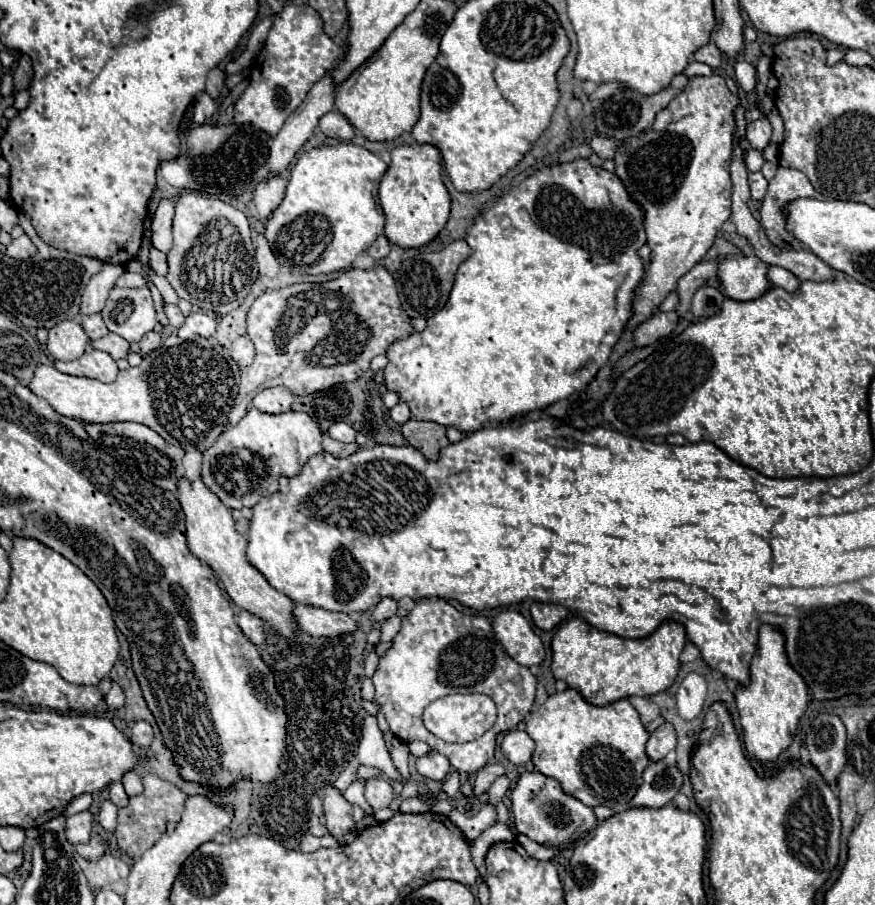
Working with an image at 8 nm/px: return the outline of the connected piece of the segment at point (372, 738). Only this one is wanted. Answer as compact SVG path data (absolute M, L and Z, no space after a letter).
M365 715L365 723L363 723L363 737L361 737L361 743L359 743L359 753L357 757L349 763L349 767L337 777L339 783L335 781L333 785L341 791L345 791L351 783L353 783L353 777L355 777L355 771L359 765L381 765L379 769L383 771L385 777L393 779L393 781L399 781L399 783L405 783L403 775L399 773L399 769L393 765L391 757L389 757L389 751L385 747L385 739L383 739L383 733L379 731L377 727L377 717L375 715Z

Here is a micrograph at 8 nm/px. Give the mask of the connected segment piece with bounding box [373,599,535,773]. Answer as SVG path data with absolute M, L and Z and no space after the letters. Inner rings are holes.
M421 599L417 601L415 609L403 619L403 627L397 633L393 647L379 659L377 671L373 675L373 685L375 685L375 703L379 703L383 707L383 713L389 721L391 731L401 739L401 741L413 741L413 739L421 739L425 743L429 743L431 749L435 749L437 753L445 755L451 763L453 769L463 771L463 773L477 773L481 767L485 767L495 753L495 741L497 735L503 731L513 731L517 729L517 725L529 715L533 701L535 701L535 677L531 675L531 671L519 663L515 663L507 651L501 647L501 643L497 641L491 623L485 617L473 617L473 615L465 615L461 611L457 611L453 605L449 605L443 599ZM451 693L485 693L489 695L497 709L497 721L495 725L479 739L469 741L469 743L445 743L443 739L435 739L435 735L423 725L423 709L445 695Z

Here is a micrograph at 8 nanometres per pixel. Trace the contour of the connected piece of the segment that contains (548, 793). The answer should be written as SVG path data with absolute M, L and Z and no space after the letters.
M525 771L521 779L517 781L513 793L511 793L511 803L513 803L513 815L515 815L515 827L519 833L527 835L529 839L549 845L549 847L561 847L583 833L587 833L595 825L595 815L593 809L581 803L579 799L567 795L561 791L561 785L545 777L537 771Z

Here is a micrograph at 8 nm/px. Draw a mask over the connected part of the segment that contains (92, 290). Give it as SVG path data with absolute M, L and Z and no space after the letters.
M103 265L101 273L97 273L81 295L81 315L95 315L101 313L109 291L113 289L115 281L125 273L121 265Z

